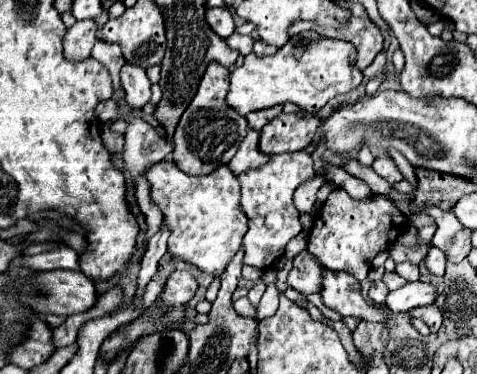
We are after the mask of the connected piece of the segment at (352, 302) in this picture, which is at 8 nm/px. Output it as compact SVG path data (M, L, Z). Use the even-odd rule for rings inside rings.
M325 273L323 289L321 289L323 301L327 307L339 311L343 317L357 317L365 321L385 323L391 315L387 307L377 307L371 301L365 301L361 293L361 283L355 281L349 273Z

